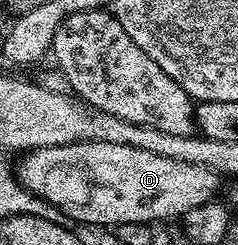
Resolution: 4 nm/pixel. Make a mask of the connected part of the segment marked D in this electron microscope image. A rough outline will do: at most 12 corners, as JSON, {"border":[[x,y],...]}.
{"border":[[127,144],[29,150],[23,187],[87,226],[182,219],[220,175]]}

